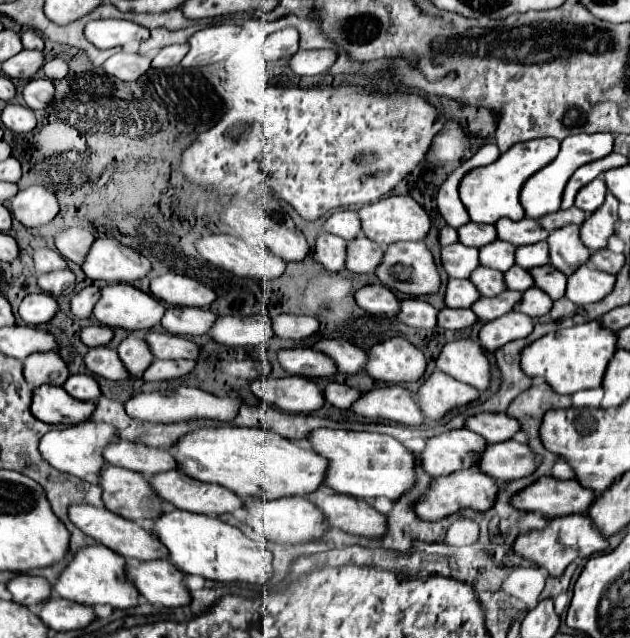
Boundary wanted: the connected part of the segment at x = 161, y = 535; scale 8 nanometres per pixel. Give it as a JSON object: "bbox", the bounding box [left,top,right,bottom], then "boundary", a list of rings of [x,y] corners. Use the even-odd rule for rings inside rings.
{"bbox":[152,510,272,584],"boundary":[[[186,510],[164,512],[154,520],[152,534],[168,550],[170,562],[184,574],[196,574],[218,582],[270,584],[272,554],[262,542],[246,538],[238,528],[220,522],[214,516],[192,514]]]}

